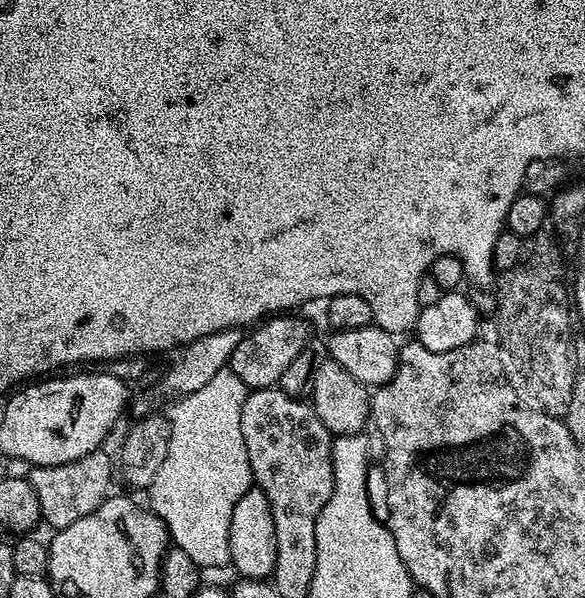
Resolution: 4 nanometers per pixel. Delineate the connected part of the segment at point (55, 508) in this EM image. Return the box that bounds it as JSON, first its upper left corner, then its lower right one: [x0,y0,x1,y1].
[28,449,115,531]

